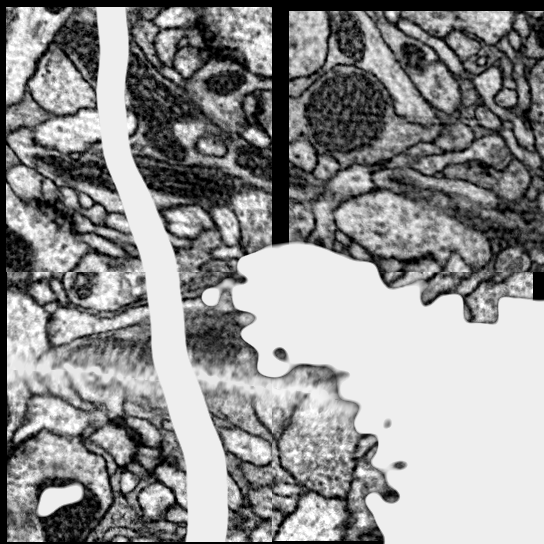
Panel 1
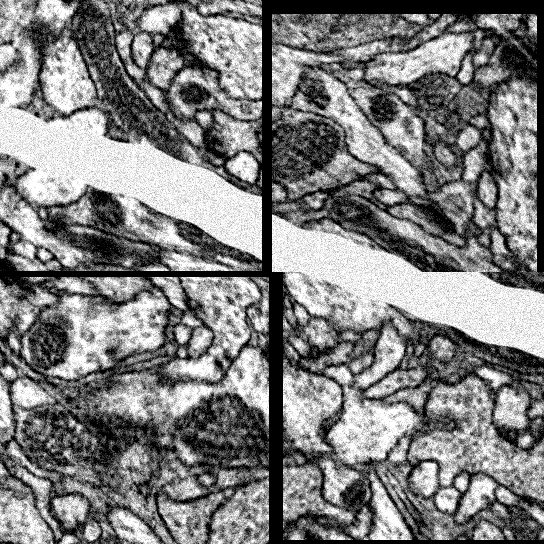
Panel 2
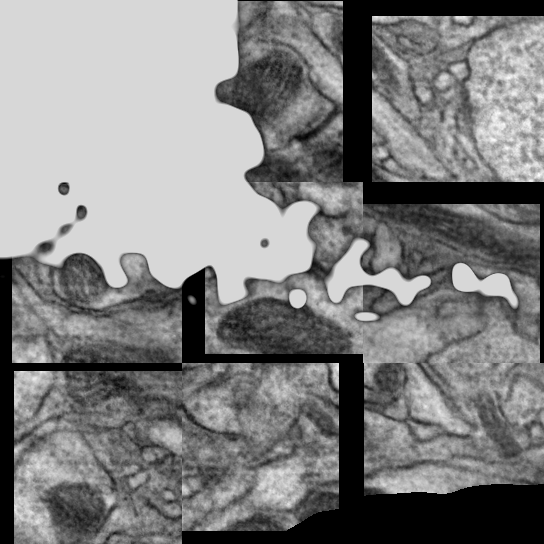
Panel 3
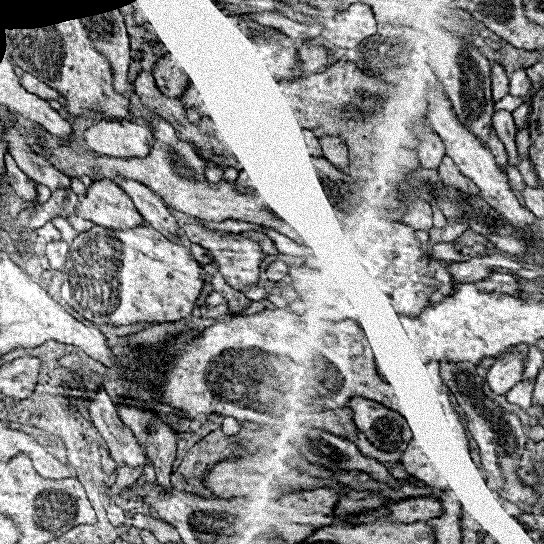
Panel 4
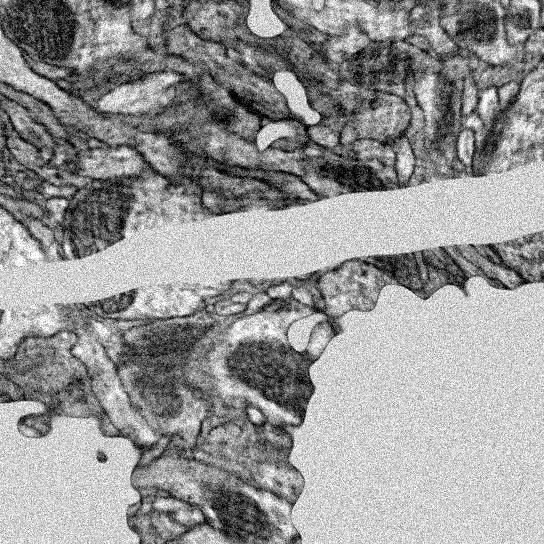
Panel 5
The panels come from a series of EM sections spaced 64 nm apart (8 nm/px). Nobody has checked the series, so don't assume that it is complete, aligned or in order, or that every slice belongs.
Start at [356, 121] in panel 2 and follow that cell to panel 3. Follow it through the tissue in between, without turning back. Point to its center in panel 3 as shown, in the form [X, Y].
[282, 22]

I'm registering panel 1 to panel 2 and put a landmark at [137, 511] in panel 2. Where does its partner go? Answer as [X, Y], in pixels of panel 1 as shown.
[235, 419]

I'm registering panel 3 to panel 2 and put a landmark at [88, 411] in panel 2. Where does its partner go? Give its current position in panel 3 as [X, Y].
[125, 338]

